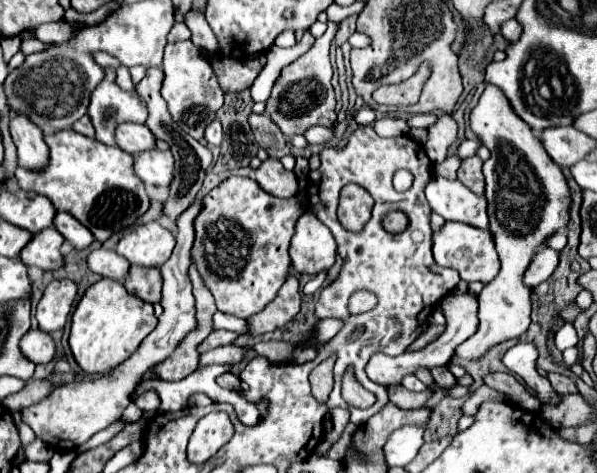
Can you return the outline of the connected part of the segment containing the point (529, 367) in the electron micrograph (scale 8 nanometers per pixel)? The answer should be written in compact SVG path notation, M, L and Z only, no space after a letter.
M519 343L511 349L507 349L507 353L501 357L503 365L513 371L515 375L523 377L527 387L531 387L537 397L541 399L541 403L557 403L559 397L557 393L551 389L549 381L545 377L541 377L541 373L537 371L537 349L533 343Z

